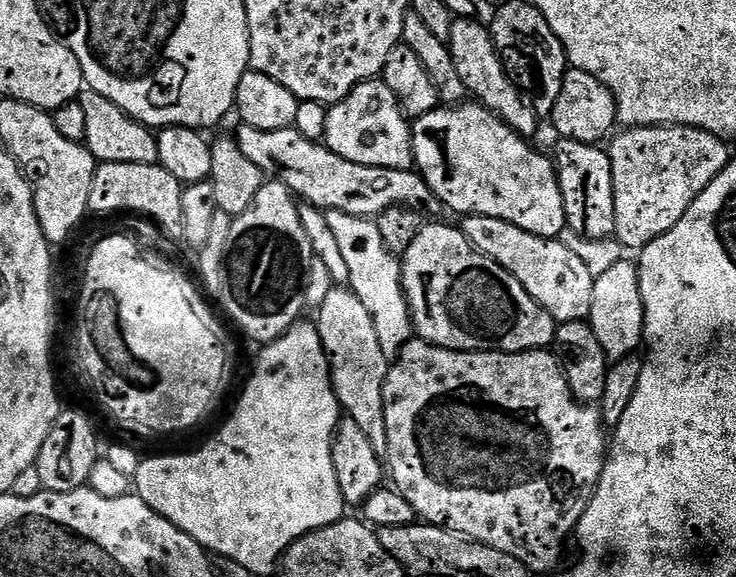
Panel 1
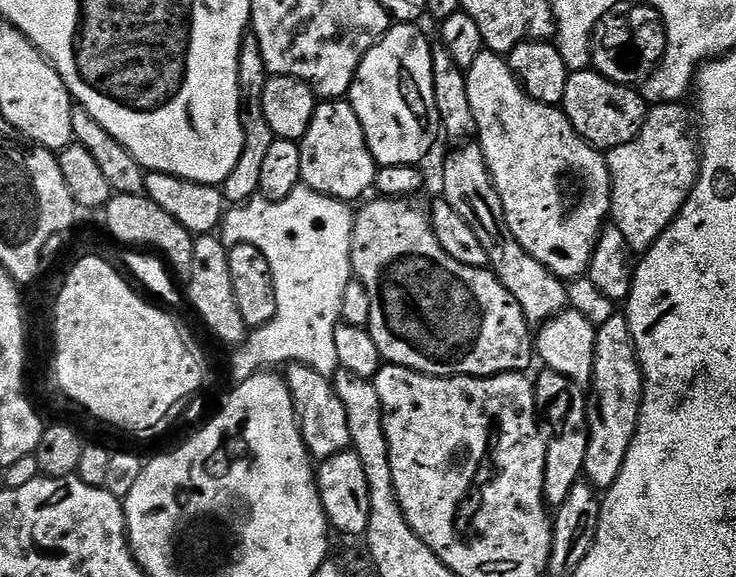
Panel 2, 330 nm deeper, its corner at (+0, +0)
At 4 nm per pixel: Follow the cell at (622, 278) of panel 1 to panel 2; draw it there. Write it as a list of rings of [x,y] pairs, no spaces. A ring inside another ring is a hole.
[[[617,314],[606,318],[606,322],[596,330],[596,357],[586,425],[588,445],[582,473],[583,479],[593,488],[607,490],[614,486],[636,433],[642,397],[644,374],[640,370],[640,358],[636,354],[636,344],[632,341],[627,315]]]

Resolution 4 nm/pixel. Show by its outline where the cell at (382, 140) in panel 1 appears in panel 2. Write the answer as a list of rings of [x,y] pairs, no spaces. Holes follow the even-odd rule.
[[[337,98],[317,103],[314,118],[298,143],[302,158],[300,178],[303,187],[345,202],[353,202],[359,196],[367,197],[367,192],[373,191],[378,165],[366,146],[362,122],[358,122],[358,114],[347,99]]]

